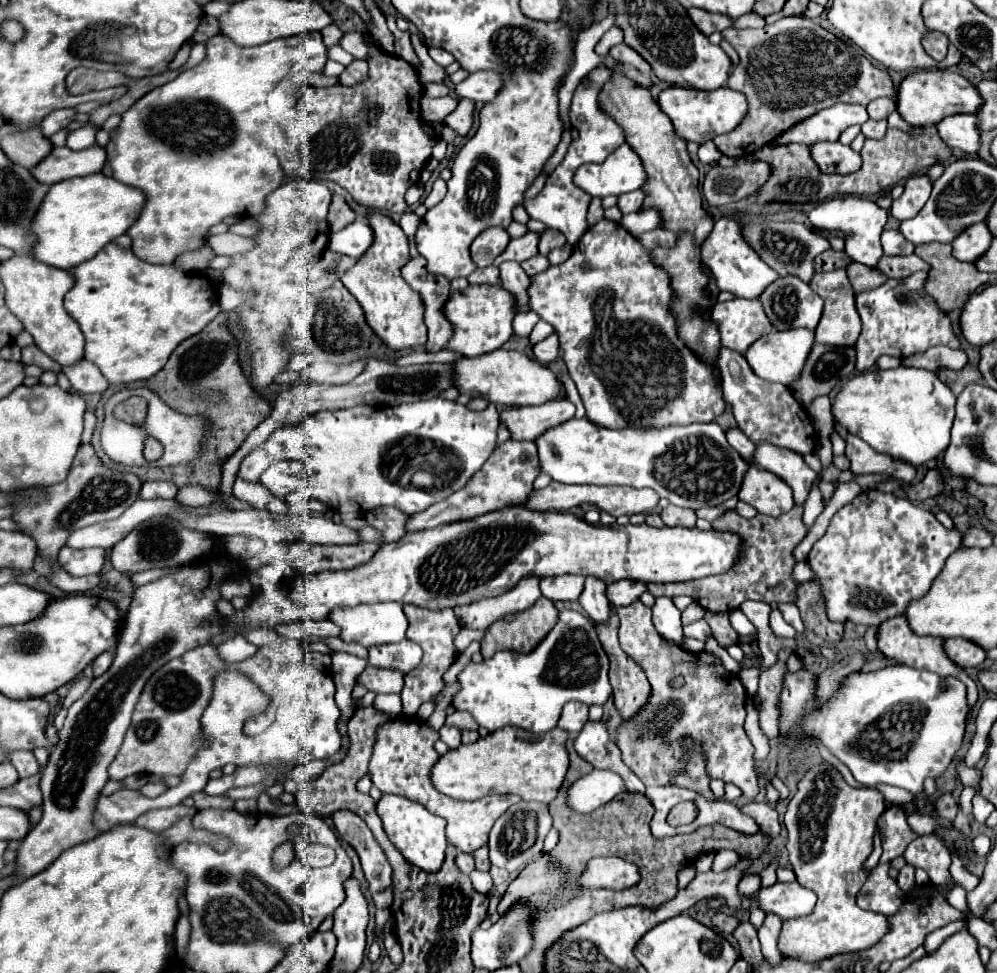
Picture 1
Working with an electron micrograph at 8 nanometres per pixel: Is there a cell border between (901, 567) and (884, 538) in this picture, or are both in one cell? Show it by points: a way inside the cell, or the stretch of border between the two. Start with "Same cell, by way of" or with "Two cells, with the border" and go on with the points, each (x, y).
Same cell, by way of (894, 556)

